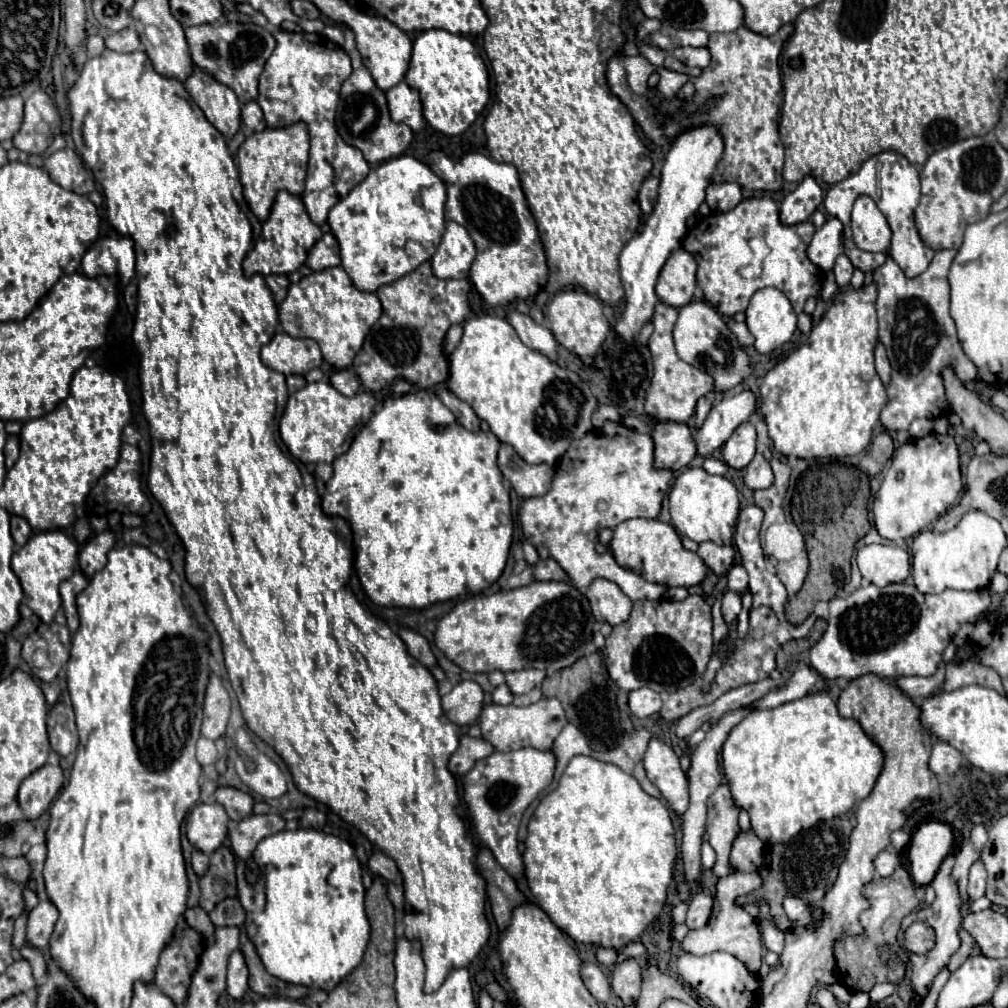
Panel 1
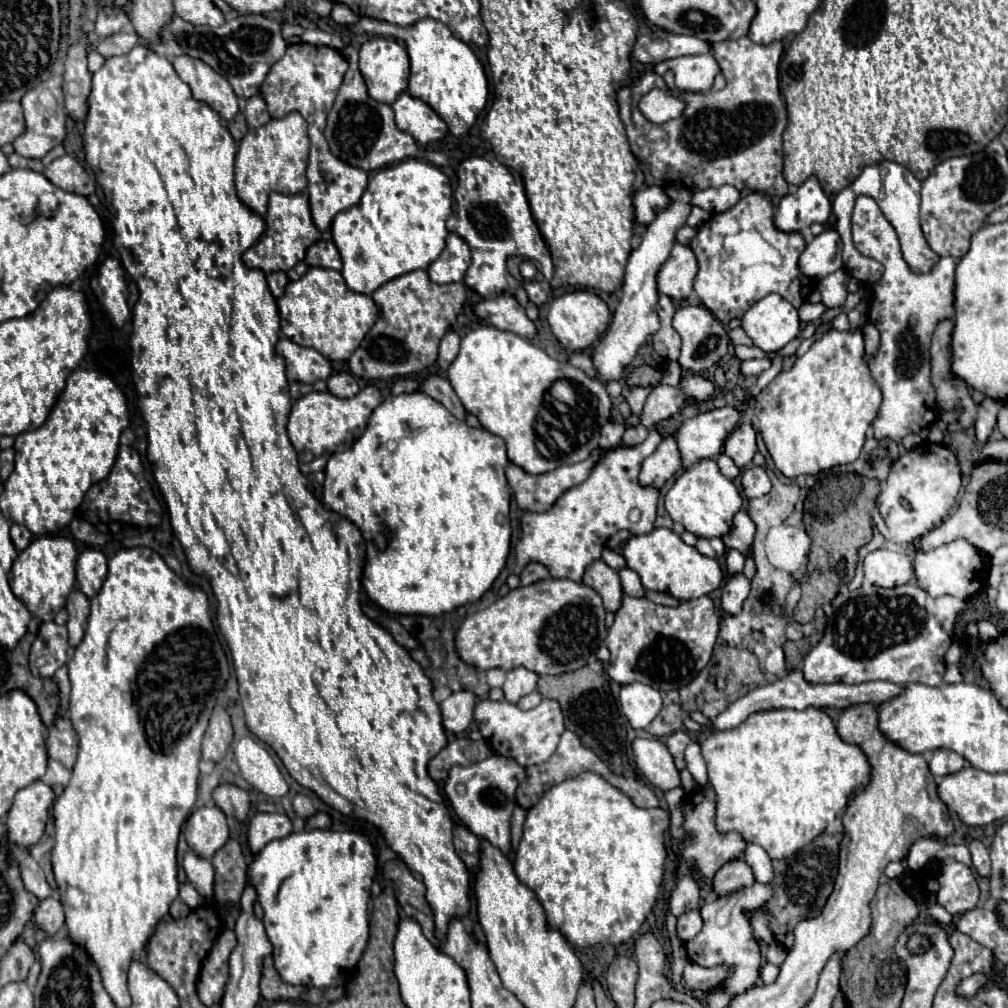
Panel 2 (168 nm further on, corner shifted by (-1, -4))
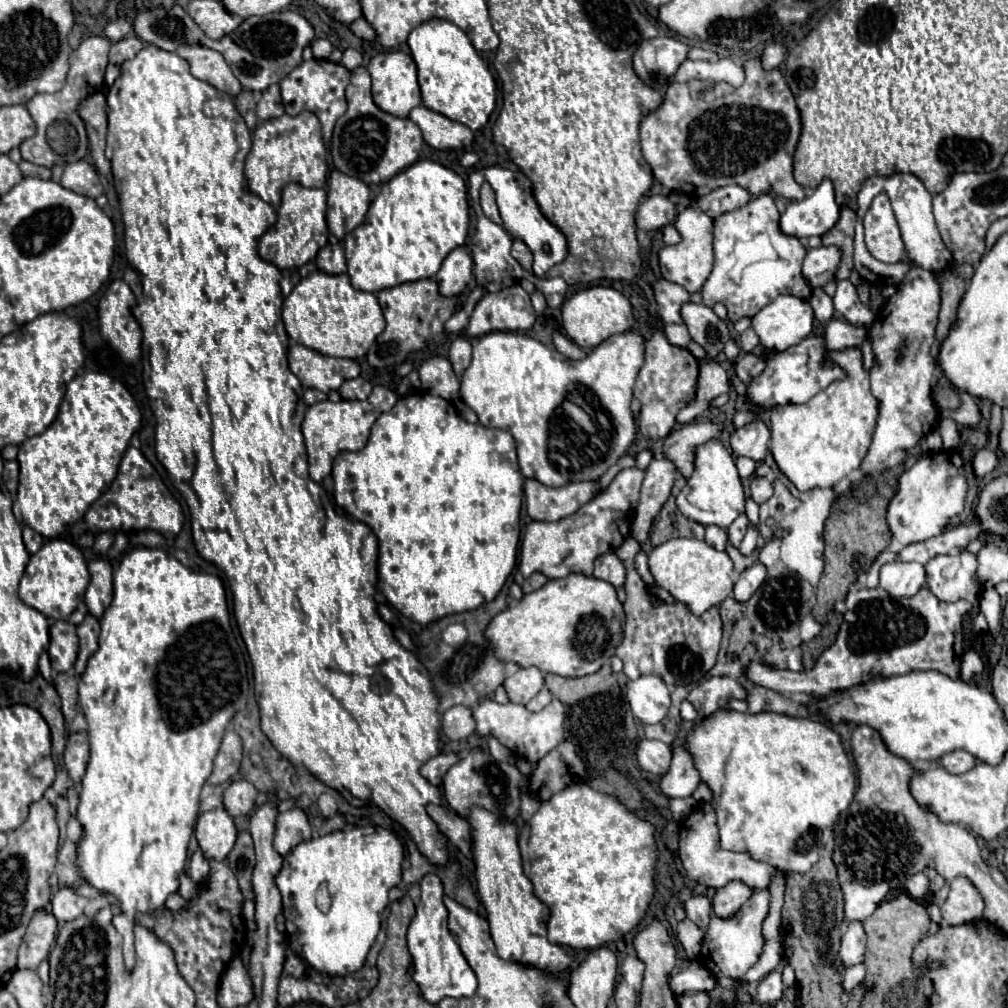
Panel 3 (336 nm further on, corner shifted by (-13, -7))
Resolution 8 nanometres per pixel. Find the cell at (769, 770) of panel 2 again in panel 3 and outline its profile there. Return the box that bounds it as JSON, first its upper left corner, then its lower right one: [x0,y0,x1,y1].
[686,710,856,872]

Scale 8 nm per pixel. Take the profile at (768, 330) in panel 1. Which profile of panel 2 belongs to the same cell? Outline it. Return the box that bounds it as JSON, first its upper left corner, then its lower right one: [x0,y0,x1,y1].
[742,293,800,351]

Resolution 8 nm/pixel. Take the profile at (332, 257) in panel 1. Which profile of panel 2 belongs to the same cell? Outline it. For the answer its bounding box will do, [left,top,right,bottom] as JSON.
[306,239,342,269]

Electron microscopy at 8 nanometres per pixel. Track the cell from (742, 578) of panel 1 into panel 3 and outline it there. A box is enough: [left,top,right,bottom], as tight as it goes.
[738,526,758,556]

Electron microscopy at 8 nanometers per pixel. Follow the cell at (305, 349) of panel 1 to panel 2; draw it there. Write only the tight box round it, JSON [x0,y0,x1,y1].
[276,337,332,383]

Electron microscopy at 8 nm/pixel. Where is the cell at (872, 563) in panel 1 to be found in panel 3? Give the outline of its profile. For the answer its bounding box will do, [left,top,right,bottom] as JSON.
[880,560,924,598]

